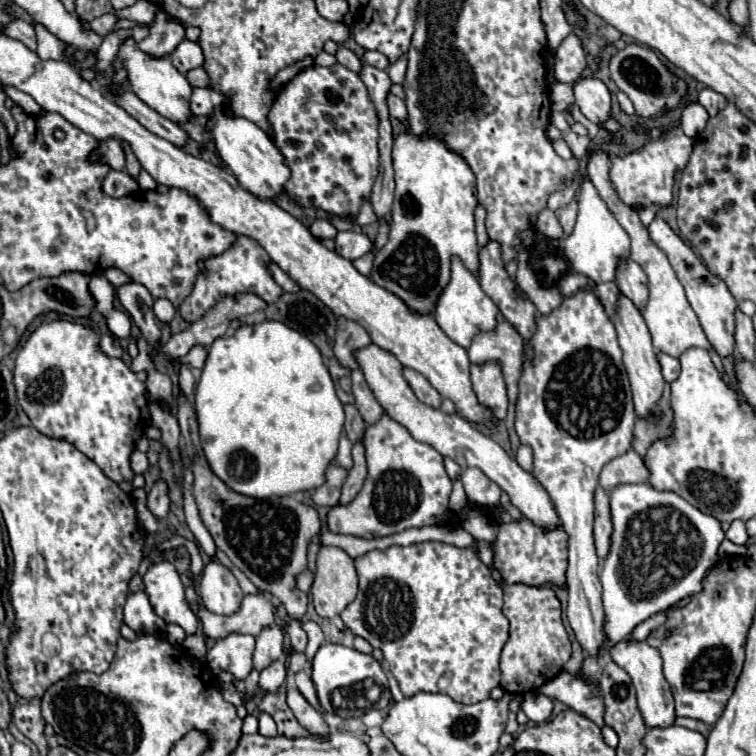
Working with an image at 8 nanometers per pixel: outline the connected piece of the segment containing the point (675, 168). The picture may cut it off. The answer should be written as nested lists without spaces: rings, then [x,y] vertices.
[[[676,130],[676,136],[668,136],[664,140],[652,140],[646,146],[626,154],[612,156],[610,166],[610,184],[616,190],[618,198],[628,206],[638,210],[640,206],[670,206],[674,192],[674,174],[684,170],[690,160],[694,140],[688,138],[682,130]]]

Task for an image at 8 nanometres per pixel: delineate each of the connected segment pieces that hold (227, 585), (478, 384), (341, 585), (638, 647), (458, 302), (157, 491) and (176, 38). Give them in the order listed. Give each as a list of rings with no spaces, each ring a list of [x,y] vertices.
[[[210,560],[202,570],[200,598],[204,606],[214,614],[234,614],[244,598],[236,576],[220,562]]]
[[[490,360],[484,364],[470,364],[470,374],[480,402],[490,406],[498,420],[504,420],[508,412],[508,398],[500,362]]]
[[[322,546],[316,558],[312,598],[318,616],[338,616],[358,594],[354,560],[338,546]]]
[[[620,640],[616,642],[616,646],[608,648],[608,654],[612,658],[612,662],[616,662],[622,670],[628,672],[628,676],[632,678],[632,684],[636,688],[638,694],[638,708],[644,716],[644,722],[648,728],[652,726],[670,726],[676,718],[674,714],[674,698],[672,698],[672,690],[670,684],[666,682],[664,674],[662,674],[662,658],[660,652],[656,648],[652,648],[646,642],[638,642],[638,640]]]
[[[452,256],[452,260],[450,260],[450,282],[440,292],[440,296],[436,300],[436,306],[434,306],[434,312],[432,312],[438,326],[456,344],[468,348],[472,338],[478,332],[492,330],[496,326],[496,314],[498,314],[496,304],[484,294],[484,290],[480,290],[480,284],[478,284],[476,276],[464,266],[464,262],[458,256]]]
[[[158,478],[154,482],[154,486],[148,492],[148,508],[152,510],[152,514],[162,520],[168,514],[168,506],[170,506],[170,498],[168,498],[168,486],[162,478]]]
[[[158,10],[150,26],[150,34],[142,42],[138,42],[138,46],[140,50],[152,56],[168,56],[182,38],[184,38],[182,20],[168,16],[164,10]]]

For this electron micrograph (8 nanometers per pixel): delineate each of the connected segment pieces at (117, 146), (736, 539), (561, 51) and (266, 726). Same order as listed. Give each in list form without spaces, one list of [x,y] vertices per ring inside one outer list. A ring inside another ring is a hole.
[[[110,138],[108,142],[100,142],[100,150],[98,156],[114,170],[124,170],[124,162],[126,162],[126,154],[120,142],[116,142],[114,138]]]
[[[734,520],[726,532],[726,538],[738,546],[746,544],[748,542],[748,534],[746,534],[746,526],[742,520]]]
[[[570,34],[562,40],[556,50],[554,76],[562,84],[572,84],[586,70],[586,50],[582,40],[576,34]]]
[[[258,714],[259,728],[258,732],[263,736],[276,736],[276,722],[272,720],[270,714]]]

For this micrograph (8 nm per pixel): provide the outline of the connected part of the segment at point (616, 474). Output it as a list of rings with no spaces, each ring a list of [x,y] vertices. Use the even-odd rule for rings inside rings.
[[[632,448],[616,458],[612,458],[600,472],[600,486],[610,492],[618,484],[644,484],[650,480],[650,472],[644,458]]]

